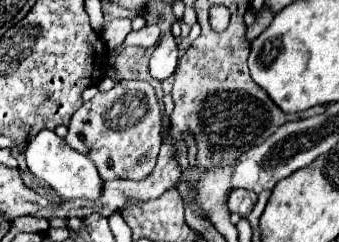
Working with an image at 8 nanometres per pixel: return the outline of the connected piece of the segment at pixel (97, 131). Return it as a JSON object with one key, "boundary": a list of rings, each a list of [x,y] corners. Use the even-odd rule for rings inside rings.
{"boundary":[[[121,80],[109,92],[97,92],[89,102],[85,102],[73,116],[71,124],[67,126],[67,136],[63,138],[69,148],[89,156],[103,180],[143,180],[151,174],[159,148],[161,148],[161,118],[159,118],[159,104],[155,98],[155,90],[147,82],[139,80]]]}

